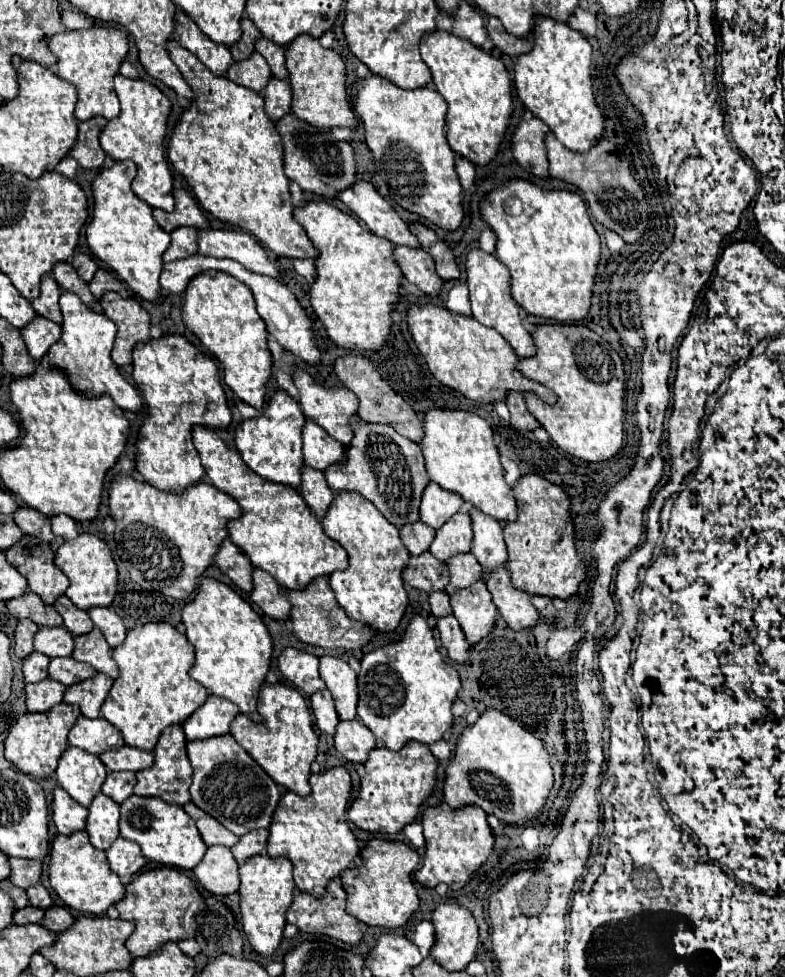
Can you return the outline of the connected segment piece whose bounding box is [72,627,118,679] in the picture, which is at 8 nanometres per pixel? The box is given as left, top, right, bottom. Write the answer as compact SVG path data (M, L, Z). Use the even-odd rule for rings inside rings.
M94 627L90 633L80 635L74 639L74 653L72 657L76 661L84 661L88 665L92 665L96 671L116 679L118 677L118 665L112 659L112 649L106 643L104 635L100 633L98 627Z

